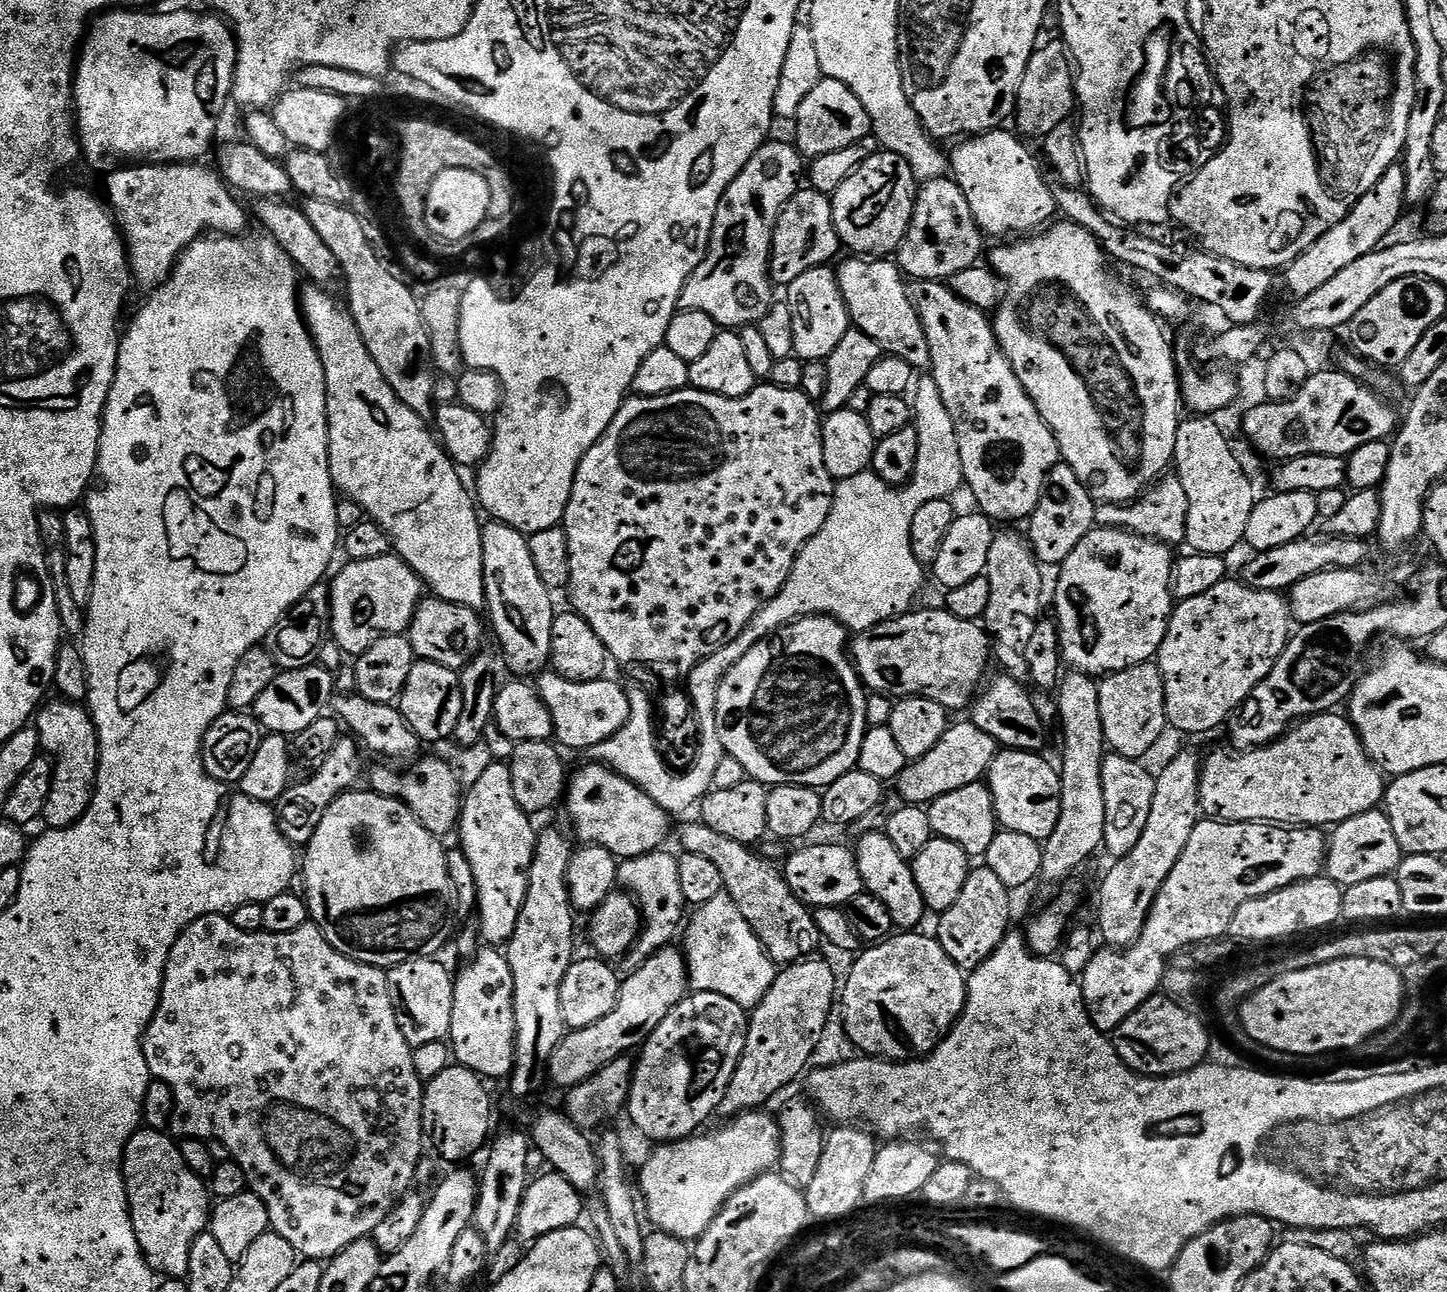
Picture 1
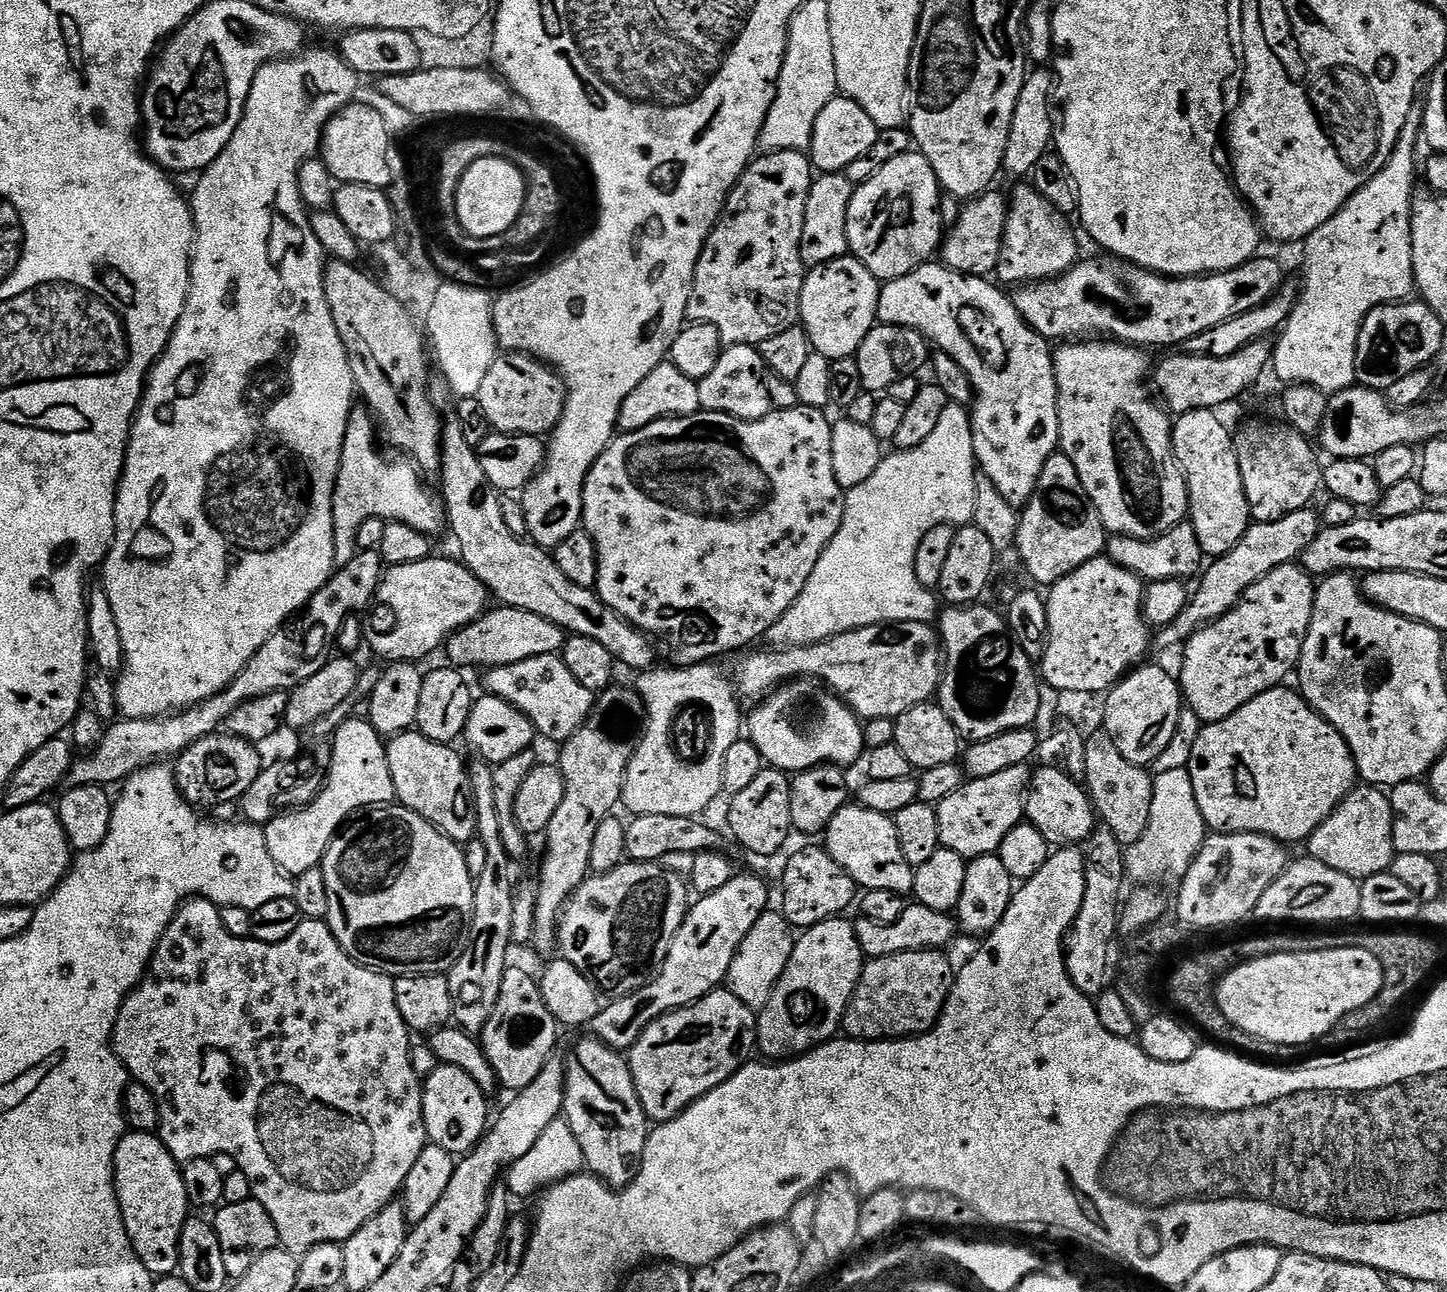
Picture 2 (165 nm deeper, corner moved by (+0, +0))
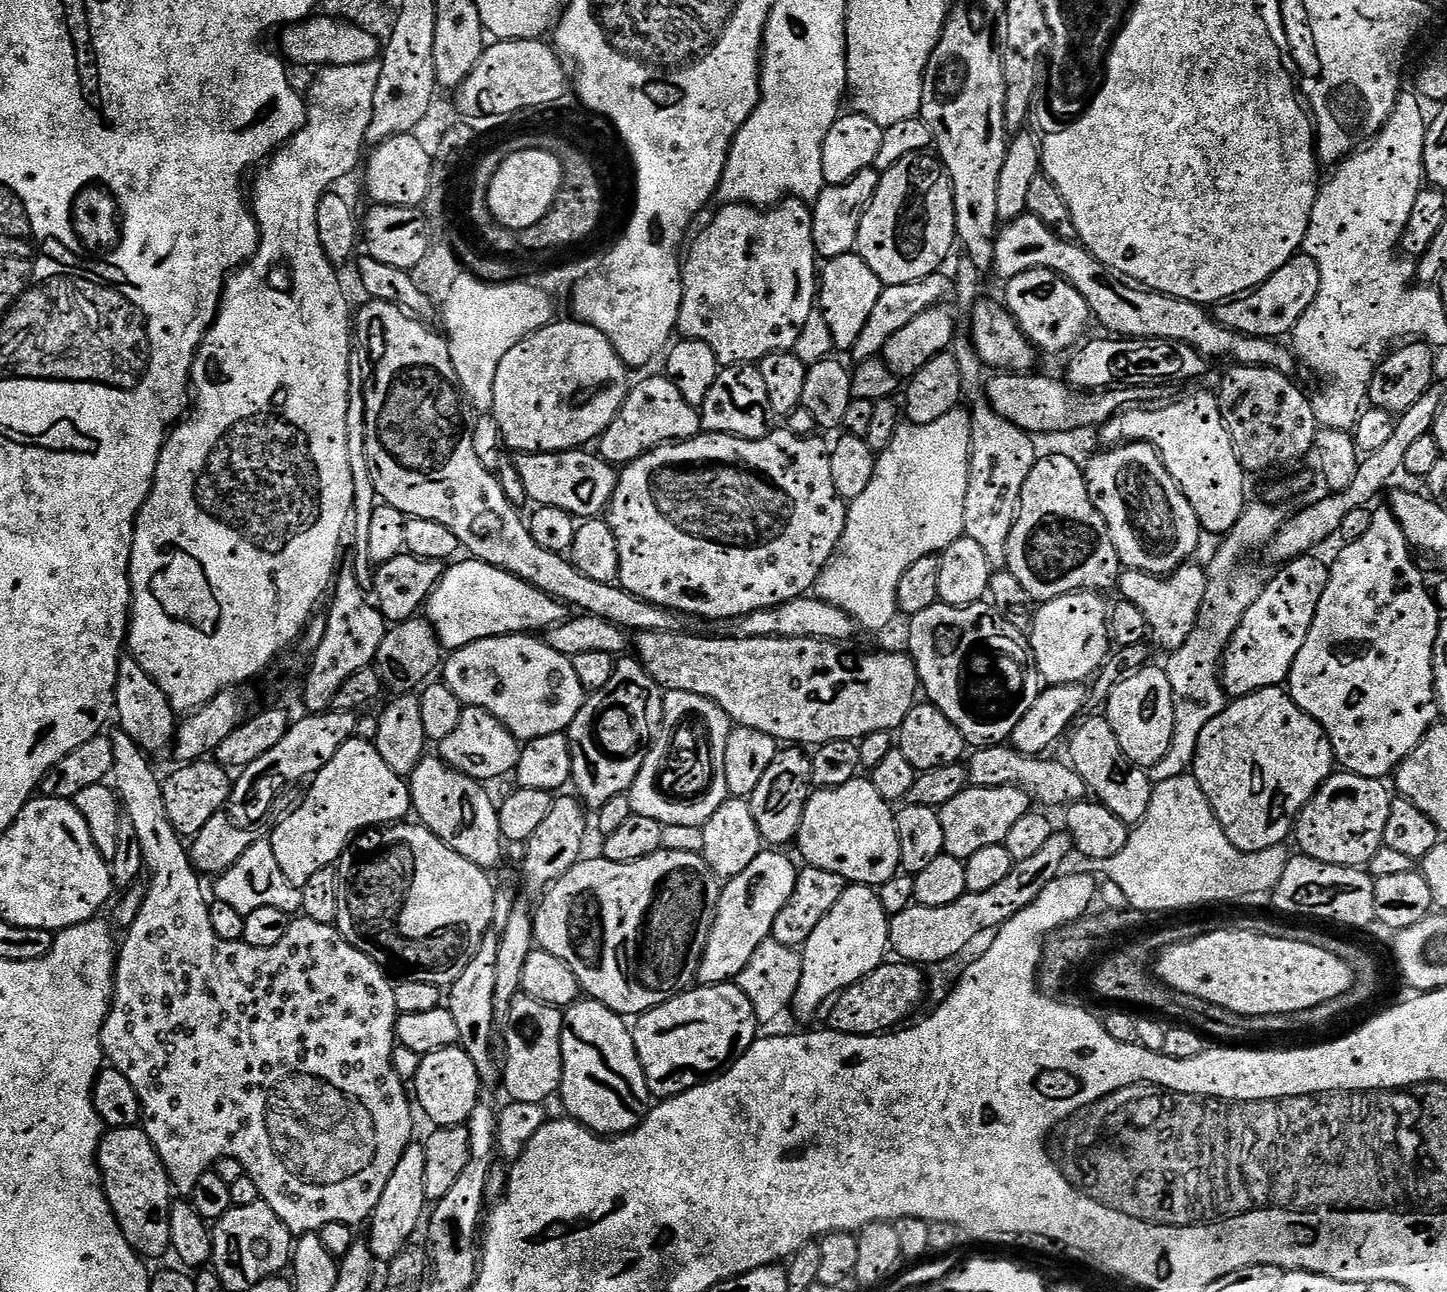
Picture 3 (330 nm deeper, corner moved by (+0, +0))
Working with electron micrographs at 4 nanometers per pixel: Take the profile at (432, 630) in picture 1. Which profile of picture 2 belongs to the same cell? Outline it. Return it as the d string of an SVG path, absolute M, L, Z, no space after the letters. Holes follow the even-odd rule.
M496 606L485 611L479 620L459 628L448 637L446 649L453 665L460 670L468 668L501 668L514 662L526 662L526 658L554 656L563 649L566 633L554 622L542 618L539 614L530 614L530 610L518 610L507 606Z

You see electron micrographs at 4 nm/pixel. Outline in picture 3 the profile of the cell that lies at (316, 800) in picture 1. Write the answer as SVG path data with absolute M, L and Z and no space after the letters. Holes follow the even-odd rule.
M370 740L346 741L342 750L316 773L311 784L312 789L304 796L304 805L294 809L270 835L278 867L299 889L318 870L333 867L357 834L403 821L407 817L404 815L412 812L407 779L382 762L382 754L378 754L375 743Z

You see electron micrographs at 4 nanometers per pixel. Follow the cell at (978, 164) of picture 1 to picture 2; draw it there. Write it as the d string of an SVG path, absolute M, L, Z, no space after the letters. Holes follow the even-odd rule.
M1020 182L1008 200L1008 217L1002 238L1002 250L996 263L995 279L1001 285L1023 286L1054 280L1069 272L1081 259L1080 244L1072 233L1069 217L1063 216L1058 209L1042 194L1032 189L1031 183Z

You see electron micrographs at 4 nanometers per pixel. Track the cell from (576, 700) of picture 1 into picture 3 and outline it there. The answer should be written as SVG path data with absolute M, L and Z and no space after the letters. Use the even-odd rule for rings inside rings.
M532 634L519 636L495 636L474 642L465 648L455 649L452 656L443 661L443 683L460 699L461 705L470 708L481 708L494 718L501 720L517 740L527 742L555 732L567 733L574 722L578 710L584 705L586 693L582 682L578 682L578 674L574 674L571 659L558 650L551 648L543 639Z

